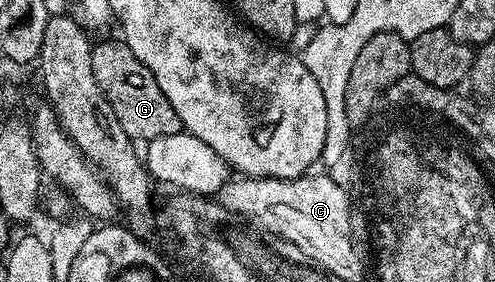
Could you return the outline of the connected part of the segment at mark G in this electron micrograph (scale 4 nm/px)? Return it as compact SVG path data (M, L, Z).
M117 40L97 42L94 45L92 75L96 75L96 83L100 91L104 91L104 99L112 103L112 111L116 111L120 127L124 127L126 134L136 143L147 143L160 136L183 132L180 115L176 115L172 103L168 103L168 95L160 91L152 71L148 71L148 67L136 59L125 40Z

